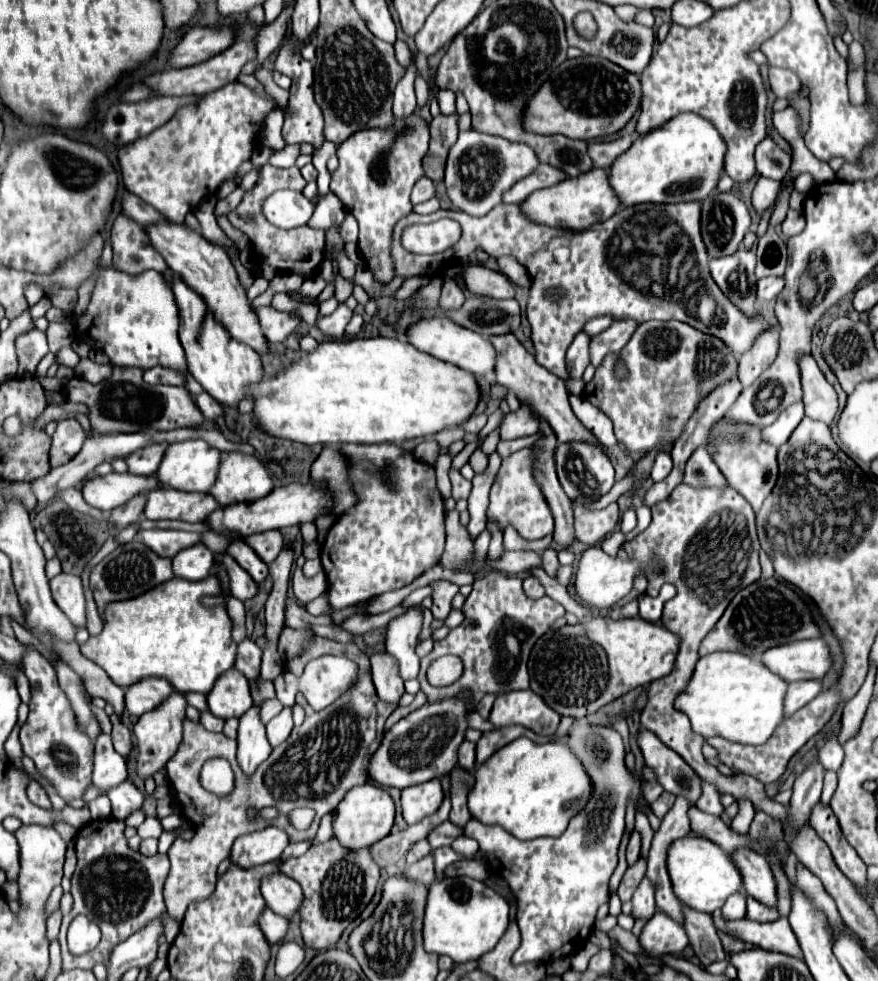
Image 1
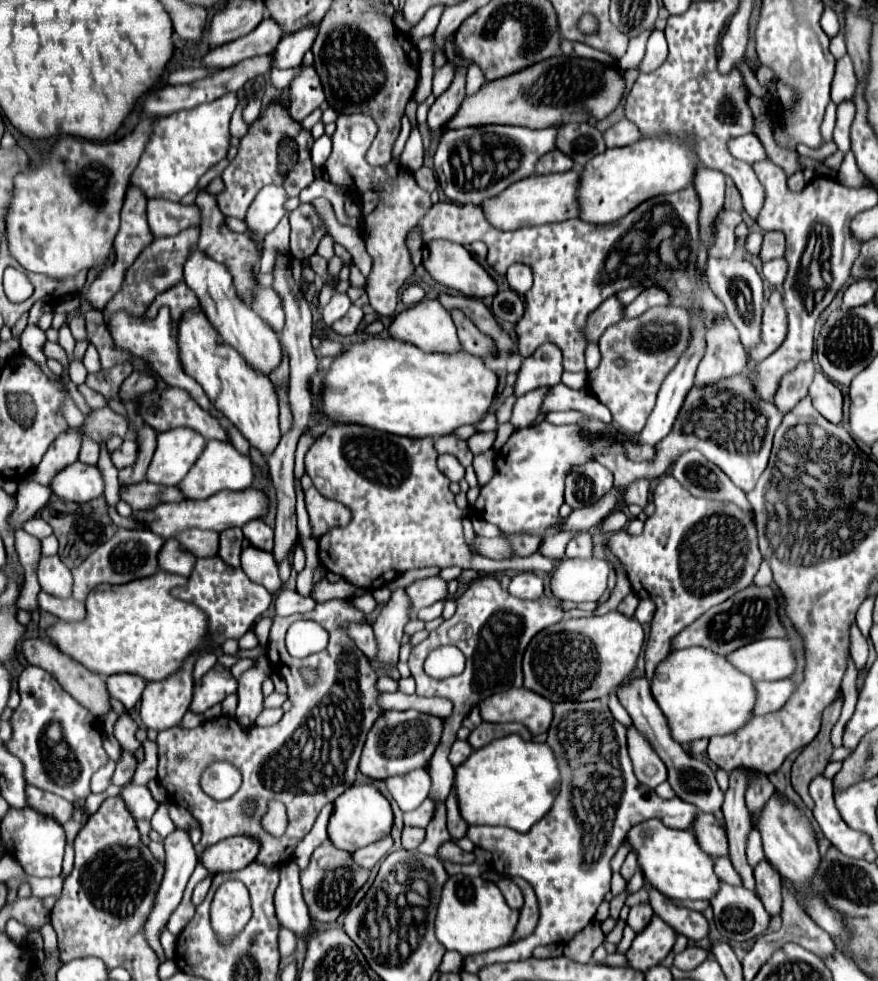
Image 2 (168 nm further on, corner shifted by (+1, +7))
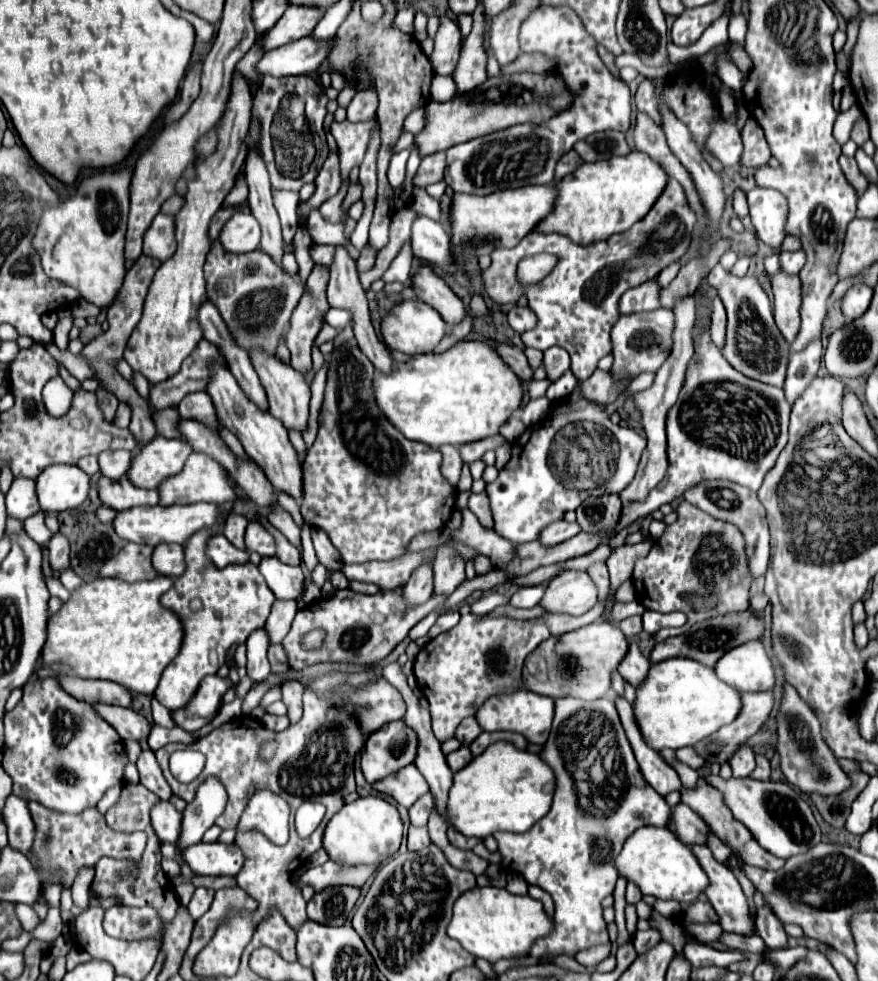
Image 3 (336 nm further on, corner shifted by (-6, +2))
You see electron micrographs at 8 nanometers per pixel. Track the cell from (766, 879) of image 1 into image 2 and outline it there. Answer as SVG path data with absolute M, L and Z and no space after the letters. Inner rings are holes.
M699 813L697 821L693 823L693 833L695 833L697 841L701 841L701 847L705 849L705 853L709 853L711 857L729 855L727 833L713 815Z

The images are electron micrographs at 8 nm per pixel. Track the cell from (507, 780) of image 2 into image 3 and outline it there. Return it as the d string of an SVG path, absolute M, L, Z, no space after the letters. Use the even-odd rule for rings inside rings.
M496 742L488 746L484 754L472 758L472 762L464 766L464 770L454 774L454 786L448 798L450 800L448 802L448 824L452 824L464 836L476 836L476 838L486 838L498 830L522 834L548 814L554 790L556 790L554 770L538 754L518 750L512 742Z

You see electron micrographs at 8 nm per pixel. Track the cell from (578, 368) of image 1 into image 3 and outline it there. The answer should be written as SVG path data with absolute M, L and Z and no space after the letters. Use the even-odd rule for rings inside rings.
M656 280L640 284L640 286L632 288L632 290L628 290L620 298L620 314L628 316L628 314L648 312L648 310L660 308L660 304L658 304L658 292L660 292L660 286L656 284Z

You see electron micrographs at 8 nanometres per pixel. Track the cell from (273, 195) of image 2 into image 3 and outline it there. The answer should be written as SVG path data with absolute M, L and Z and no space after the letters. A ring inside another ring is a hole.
M252 212L234 214L220 232L220 242L228 252L252 252L258 250L262 228Z

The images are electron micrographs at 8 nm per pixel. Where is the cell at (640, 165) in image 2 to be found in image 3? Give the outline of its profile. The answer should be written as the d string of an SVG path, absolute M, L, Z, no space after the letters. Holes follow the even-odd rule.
M636 150L626 156L614 156L612 160L582 164L574 174L556 182L556 188L560 188L560 202L546 222L536 226L536 230L558 232L580 244L626 232L634 222L648 214L664 192L668 180L670 176L658 162Z

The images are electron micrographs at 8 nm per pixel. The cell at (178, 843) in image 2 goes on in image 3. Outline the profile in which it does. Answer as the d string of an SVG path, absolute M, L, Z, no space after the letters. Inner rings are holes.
M208 778L204 786L200 786L194 802L190 802L182 814L182 828L178 836L178 850L186 850L202 842L204 832L214 824L214 820L224 812L226 806L226 790L216 782L216 778Z

